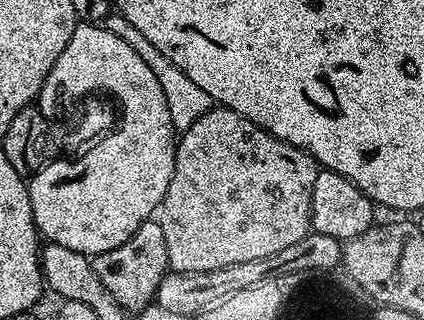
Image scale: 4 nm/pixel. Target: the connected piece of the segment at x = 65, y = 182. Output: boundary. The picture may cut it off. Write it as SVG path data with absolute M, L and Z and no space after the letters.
M79 24L74 27L72 40L68 40L68 48L60 52L60 60L56 60L52 72L48 72L48 80L44 80L36 105L41 114L48 117L54 114L54 110L64 112L64 108L68 108L78 94L86 94L86 90L114 90L114 94L118 94L118 102L122 102L124 125L118 129L118 134L113 134L110 142L102 142L100 149L93 150L92 156L87 156L84 164L64 164L60 160L49 162L34 171L28 185L32 216L38 225L39 235L46 242L64 244L64 248L72 248L72 252L93 256L120 248L120 244L133 236L140 224L155 217L168 192L168 180L172 180L176 131L168 104L164 101L164 91L152 68L144 64L143 58L125 40L108 32L102 24Z

